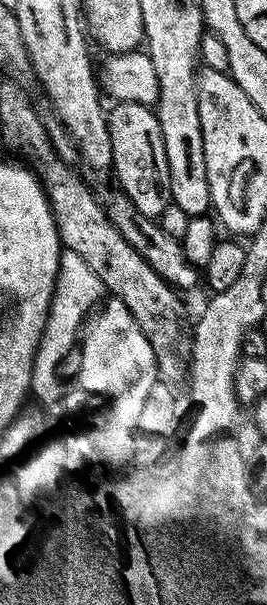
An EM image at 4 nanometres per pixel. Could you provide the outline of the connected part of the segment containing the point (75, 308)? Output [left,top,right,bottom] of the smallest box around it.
[30,250,105,408]

